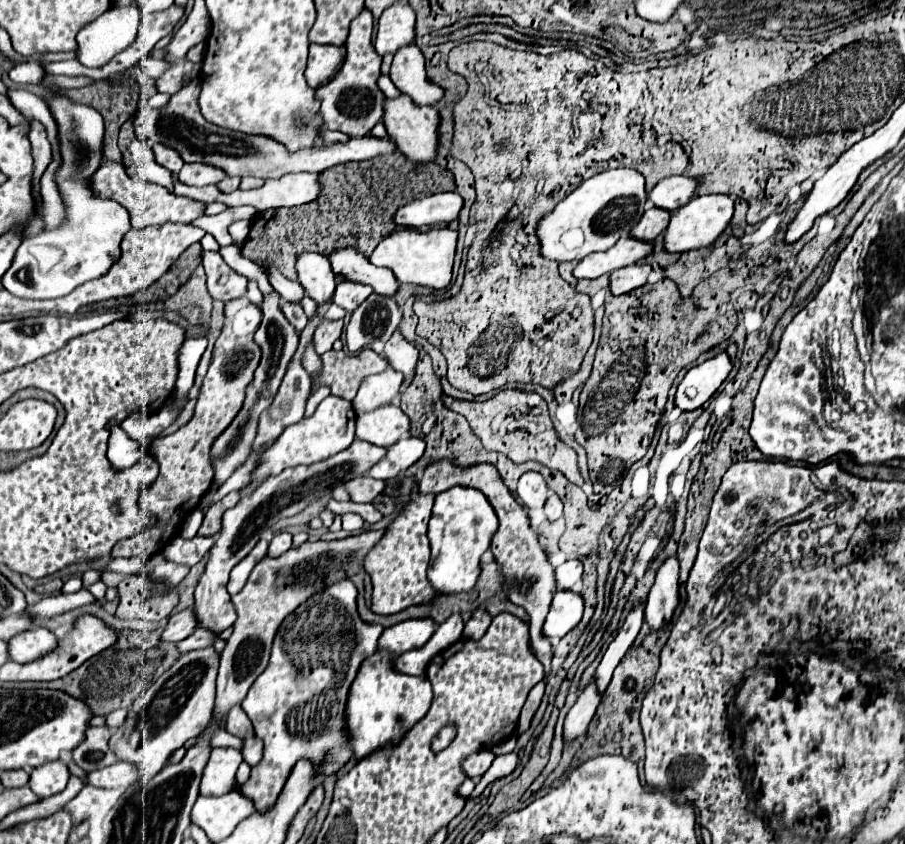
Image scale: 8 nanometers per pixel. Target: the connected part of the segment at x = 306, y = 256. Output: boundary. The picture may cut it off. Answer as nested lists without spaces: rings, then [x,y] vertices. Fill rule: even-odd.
[[[301,253],[297,257],[297,279],[305,293],[317,301],[325,303],[327,299],[333,297],[335,291],[335,275],[329,267],[329,259],[325,255],[317,253]]]

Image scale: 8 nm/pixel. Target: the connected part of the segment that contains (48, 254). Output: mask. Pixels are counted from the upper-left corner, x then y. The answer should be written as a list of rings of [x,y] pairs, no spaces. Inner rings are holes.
[[[47,87],[43,101],[59,131],[61,165],[55,183],[65,207],[65,223],[25,239],[17,249],[13,265],[3,275],[3,287],[23,299],[63,297],[75,287],[105,275],[105,271],[119,259],[119,243],[131,229],[127,211],[117,201],[95,195],[89,187],[89,179],[103,159],[103,117],[93,107],[73,103],[51,87]]]

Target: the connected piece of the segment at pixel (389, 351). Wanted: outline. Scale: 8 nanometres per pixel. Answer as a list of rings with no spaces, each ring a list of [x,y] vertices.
[[[395,331],[395,335],[385,343],[385,359],[387,359],[389,367],[395,371],[401,371],[405,375],[401,391],[405,391],[405,387],[409,387],[409,383],[413,381],[417,353],[419,353],[417,347],[411,345],[409,341],[405,341],[399,331]]]

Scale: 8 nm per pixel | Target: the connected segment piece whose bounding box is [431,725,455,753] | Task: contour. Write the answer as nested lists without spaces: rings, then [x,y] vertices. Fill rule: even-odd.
[[[449,725],[449,727],[443,727],[443,731],[433,739],[433,743],[431,743],[431,747],[433,747],[433,751],[437,753],[437,751],[443,751],[451,741],[455,739],[455,727],[453,725]]]

